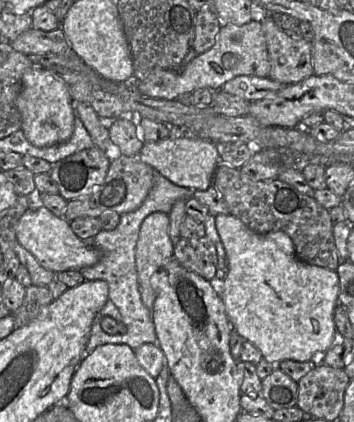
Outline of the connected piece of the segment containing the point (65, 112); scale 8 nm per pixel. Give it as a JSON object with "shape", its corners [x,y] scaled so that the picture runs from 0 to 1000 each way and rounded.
{"shape":[[[93,156],[65,173],[45,251],[59,275],[59,308],[90,344],[141,348],[201,327],[212,289],[209,237],[184,197],[138,164]]]}

